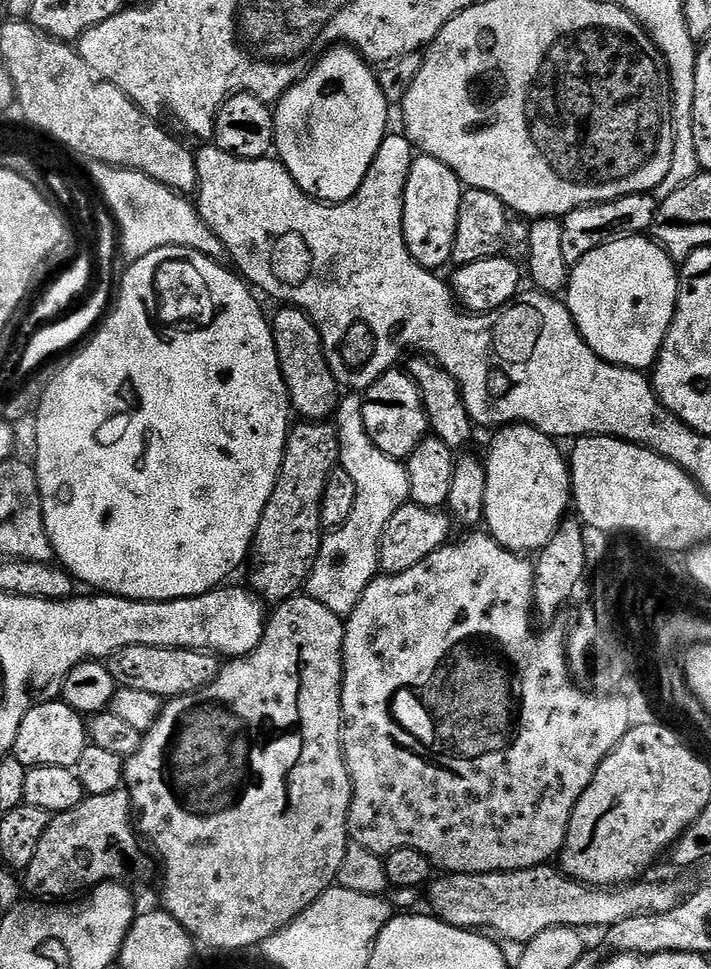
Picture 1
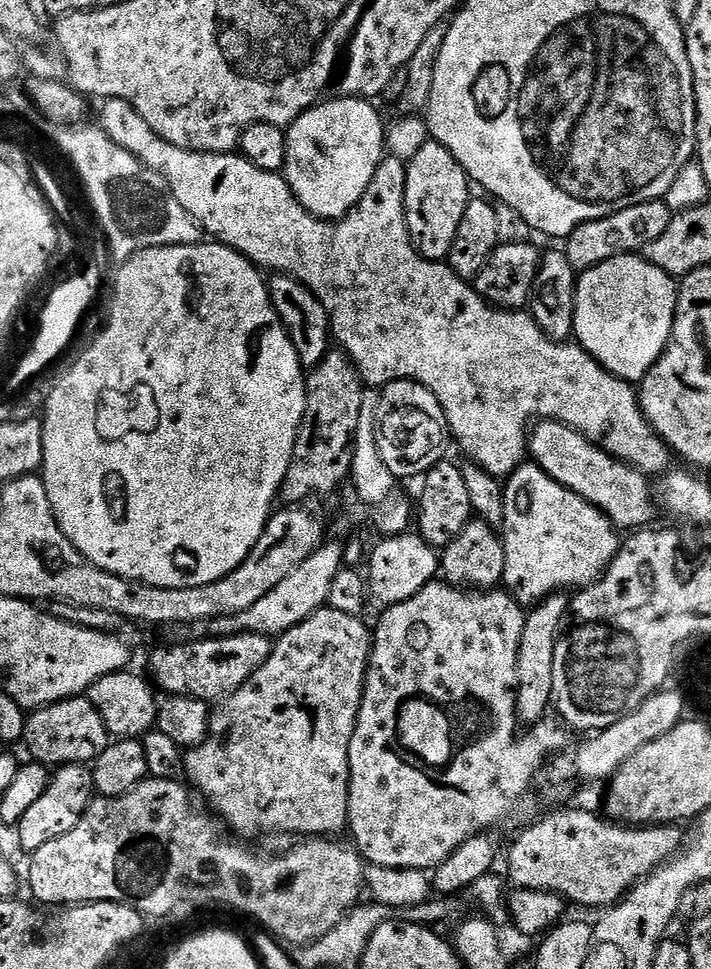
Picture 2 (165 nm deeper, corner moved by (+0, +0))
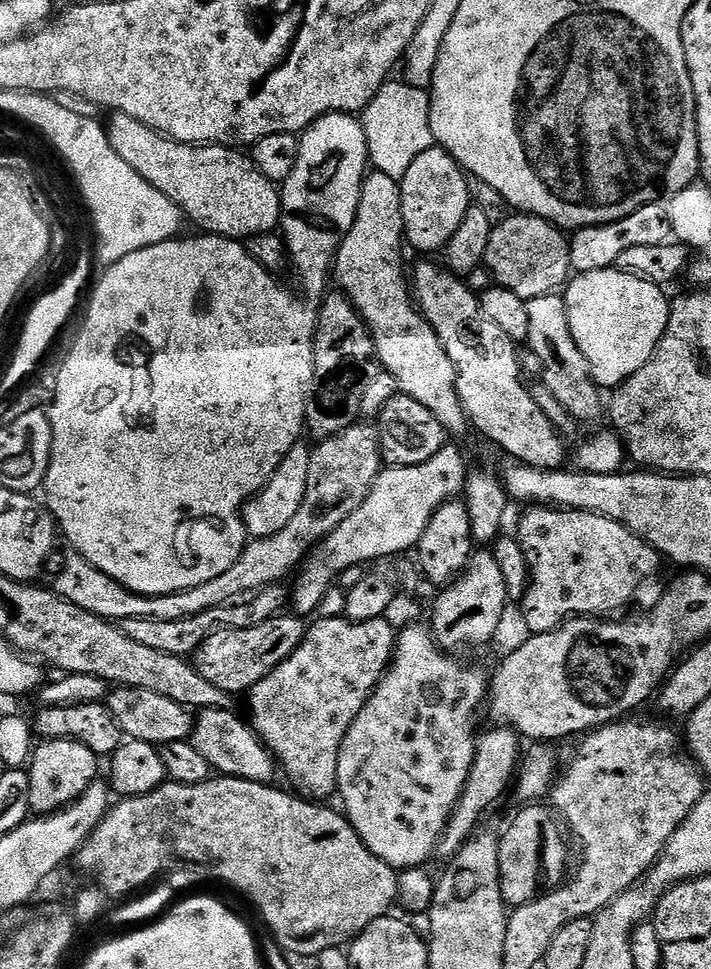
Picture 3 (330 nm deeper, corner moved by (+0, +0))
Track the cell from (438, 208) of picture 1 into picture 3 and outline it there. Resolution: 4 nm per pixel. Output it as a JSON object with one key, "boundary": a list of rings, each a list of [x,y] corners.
{"boundary":[[[433,146],[419,154],[398,181],[405,241],[420,252],[439,253],[447,248],[450,238],[454,238],[454,230],[458,230],[470,207],[468,182],[469,177],[460,163],[443,148]]]}

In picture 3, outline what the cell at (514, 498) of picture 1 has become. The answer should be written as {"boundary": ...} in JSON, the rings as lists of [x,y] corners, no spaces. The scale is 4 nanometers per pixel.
{"boundary":[[[532,506],[520,520],[518,539],[528,559],[530,579],[522,601],[524,624],[529,633],[554,632],[573,616],[607,617],[620,614],[636,596],[640,583],[660,568],[662,557],[652,545],[618,520],[596,512],[573,512],[555,506]]]}

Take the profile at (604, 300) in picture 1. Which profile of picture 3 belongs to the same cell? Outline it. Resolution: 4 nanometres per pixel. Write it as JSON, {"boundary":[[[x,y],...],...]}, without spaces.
{"boundary":[[[613,266],[606,270],[581,272],[569,279],[562,295],[566,302],[566,314],[570,318],[570,334],[578,342],[578,350],[586,354],[586,362],[592,371],[592,378],[604,390],[615,390],[625,384],[632,375],[654,354],[658,342],[664,337],[670,311],[669,297],[664,297],[665,289],[661,285],[643,280],[640,276],[626,274]]]}

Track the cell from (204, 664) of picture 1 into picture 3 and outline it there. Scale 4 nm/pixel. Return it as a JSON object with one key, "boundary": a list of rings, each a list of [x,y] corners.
{"boundary":[[[281,614],[262,622],[262,626],[254,626],[246,630],[230,630],[223,628],[212,632],[204,639],[202,646],[194,654],[194,663],[198,674],[207,678],[218,690],[226,690],[230,694],[247,694],[252,691],[266,674],[273,672],[304,640],[306,624],[295,614]]]}

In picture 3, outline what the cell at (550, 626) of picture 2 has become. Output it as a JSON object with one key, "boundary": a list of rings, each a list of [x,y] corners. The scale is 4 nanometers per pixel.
{"boundary":[[[503,726],[489,727],[489,732],[479,737],[476,742],[476,753],[472,759],[470,766],[470,774],[466,778],[466,786],[462,790],[462,794],[458,798],[458,802],[454,806],[454,810],[448,819],[448,825],[444,828],[443,834],[440,836],[440,845],[436,847],[436,856],[441,861],[447,862],[453,860],[458,854],[458,850],[462,850],[462,846],[468,843],[468,839],[477,832],[481,827],[480,819],[499,802],[504,796],[504,791],[513,787],[514,781],[518,776],[518,769],[522,759],[522,745],[521,737],[512,728],[505,728]]]}

